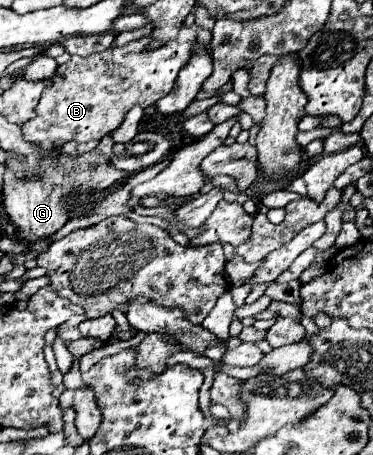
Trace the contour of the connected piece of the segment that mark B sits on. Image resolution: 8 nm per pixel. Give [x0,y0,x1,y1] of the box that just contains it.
[23,24,197,150]

